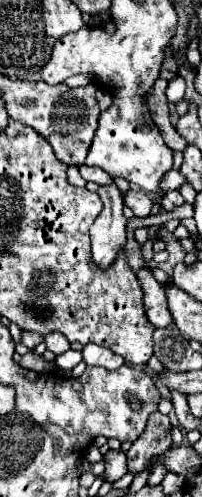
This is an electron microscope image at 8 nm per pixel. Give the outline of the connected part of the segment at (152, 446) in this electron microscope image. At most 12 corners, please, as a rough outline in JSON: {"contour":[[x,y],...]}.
{"contour":[[151,414],[127,452],[127,468],[143,472],[153,456],[171,448],[171,422]]}

